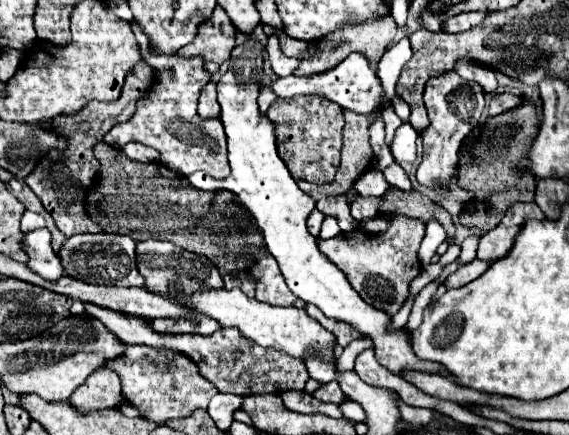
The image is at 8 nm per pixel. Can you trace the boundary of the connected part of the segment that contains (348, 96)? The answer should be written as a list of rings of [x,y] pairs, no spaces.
[[[350,53],[344,61],[340,61],[336,67],[324,71],[324,73],[316,73],[316,75],[308,75],[308,77],[298,77],[298,75],[290,75],[290,77],[282,77],[276,79],[272,83],[272,89],[278,97],[294,97],[294,95],[322,95],[328,101],[338,103],[344,109],[350,109],[354,113],[360,113],[364,117],[370,119],[370,145],[374,149],[374,159],[372,159],[372,167],[382,171],[384,167],[388,167],[390,163],[394,163],[392,153],[386,145],[386,131],[384,131],[384,119],[382,113],[386,107],[390,107],[390,101],[384,93],[384,87],[378,79],[378,75],[374,73],[370,61],[366,59],[366,55],[362,53]]]

